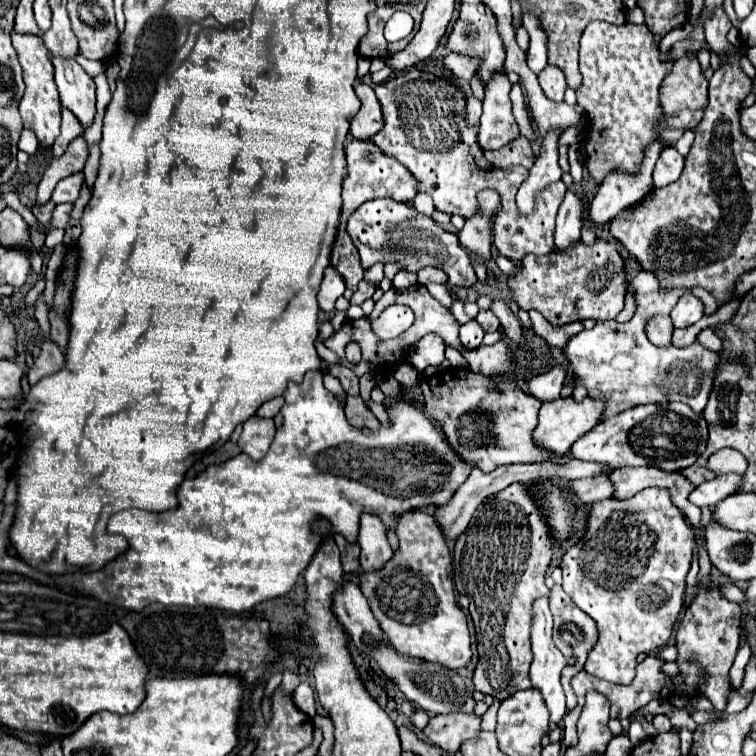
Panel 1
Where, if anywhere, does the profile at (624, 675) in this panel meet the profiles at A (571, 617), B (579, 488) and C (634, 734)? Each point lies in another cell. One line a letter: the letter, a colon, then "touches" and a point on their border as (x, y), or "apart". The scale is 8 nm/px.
A: touches (593, 621)
B: touches (599, 500)
C: apart

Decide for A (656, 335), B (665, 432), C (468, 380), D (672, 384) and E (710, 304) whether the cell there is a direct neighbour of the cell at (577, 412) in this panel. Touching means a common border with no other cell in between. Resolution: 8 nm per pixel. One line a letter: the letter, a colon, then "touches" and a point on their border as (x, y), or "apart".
A: apart
B: touches (580, 437)
C: touches (534, 440)
D: touches (603, 401)
E: apart

